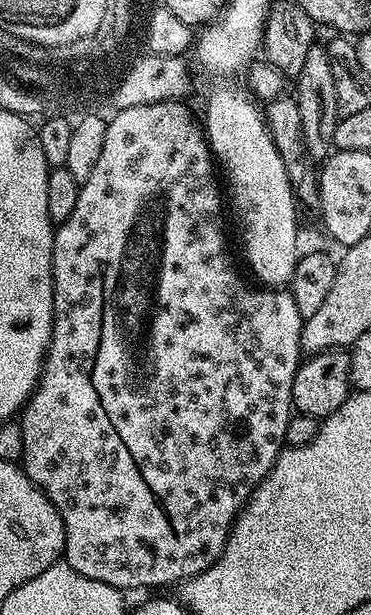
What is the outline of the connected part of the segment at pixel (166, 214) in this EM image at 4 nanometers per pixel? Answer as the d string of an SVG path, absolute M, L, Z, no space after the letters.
M182 101L167 103L154 103L137 105L135 108L124 108L115 110L114 116L109 116L104 133L104 150L100 152L100 161L92 168L88 181L84 181L78 188L76 197L76 209L72 209L72 217L68 221L57 224L54 232L54 256L52 257L52 273L54 274L54 324L50 334L50 347L46 350L46 359L42 363L42 375L38 379L38 385L30 395L30 400L20 412L22 425L22 436L24 437L24 449L20 466L26 476L52 501L52 505L60 513L64 521L64 533L66 534L66 550L64 561L76 573L88 577L92 581L104 581L104 585L117 587L123 593L138 591L141 587L166 587L169 583L181 584L187 579L199 575L204 569L211 567L222 555L224 545L230 536L230 528L234 520L246 506L250 494L258 487L258 482L265 477L276 457L284 449L286 442L286 430L288 421L292 414L294 398L292 397L292 381L298 372L298 364L302 355L300 337L302 336L302 324L304 322L300 309L296 309L296 301L292 301L289 290L267 289L262 285L255 285L245 274L238 272L230 251L226 248L226 231L222 228L222 203L224 207L224 191L220 186L219 176L216 174L214 156L210 153L210 145L206 141L203 128L194 120L194 115L185 107Z

